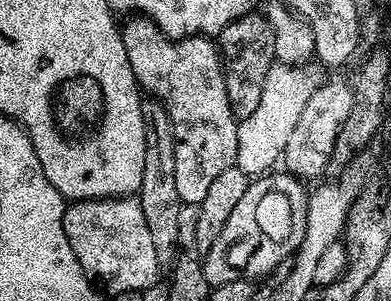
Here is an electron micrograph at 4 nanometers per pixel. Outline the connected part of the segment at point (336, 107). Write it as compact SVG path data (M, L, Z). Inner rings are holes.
M330 79L305 96L306 104L300 109L300 117L296 117L296 126L288 137L288 145L284 145L281 166L289 174L298 176L303 181L317 180L326 166L331 166L333 150L336 149L337 135L348 118L352 108L353 89L349 82L342 79Z

